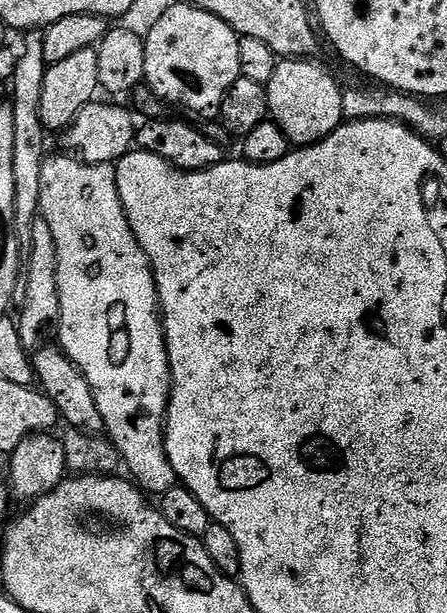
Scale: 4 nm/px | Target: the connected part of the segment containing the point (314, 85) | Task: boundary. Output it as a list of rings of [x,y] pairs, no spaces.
[[[284,58],[274,70],[268,89],[268,115],[293,146],[317,144],[345,123],[342,88],[320,64],[308,58]]]

